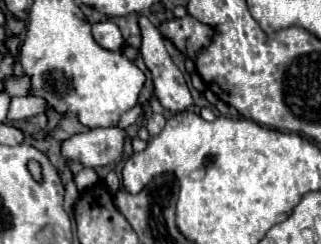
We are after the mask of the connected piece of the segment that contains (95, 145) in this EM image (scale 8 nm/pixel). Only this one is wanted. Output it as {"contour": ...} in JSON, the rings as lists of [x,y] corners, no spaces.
{"contour":[[[117,126],[87,130],[65,140],[61,152],[65,158],[89,168],[109,166],[121,158],[125,136],[127,132]]]}

